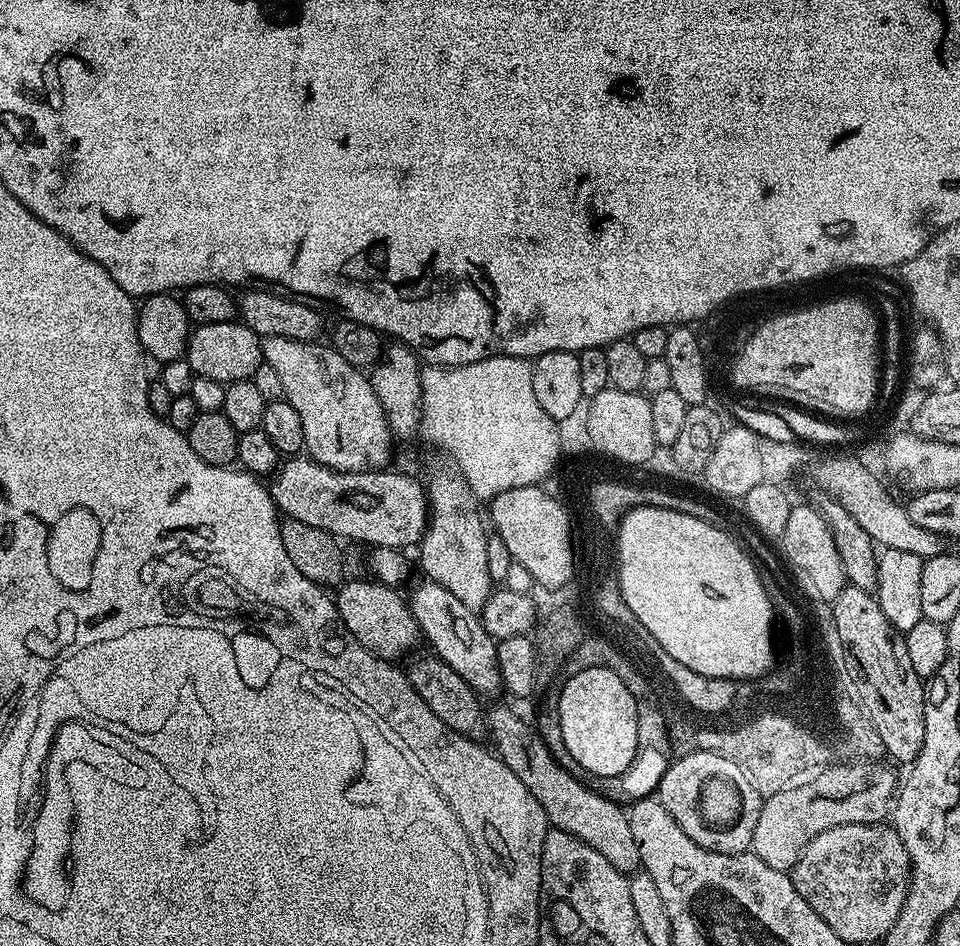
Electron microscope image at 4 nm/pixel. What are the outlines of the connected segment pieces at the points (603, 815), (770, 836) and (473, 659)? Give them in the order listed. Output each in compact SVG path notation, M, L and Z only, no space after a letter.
M500 704L497 708L487 709L486 732L490 740L492 736L491 747L496 755L506 762L506 766L510 766L510 770L514 770L514 774L518 774L522 786L538 798L540 811L546 814L552 828L586 842L586 846L594 846L594 850L598 850L598 854L602 854L602 858L606 858L606 862L610 862L610 866L619 872L631 874L641 867L627 811L623 807L620 809L621 805L615 799L607 800L594 789L587 788L579 775L571 776L555 760L554 752L547 748L531 723L527 724L514 709Z
M836 762L809 785L798 786L798 790L782 790L782 794L767 797L760 805L758 826L754 826L754 838L750 851L758 858L762 858L766 866L774 866L774 870L791 873L802 850L806 850L808 843L818 838L822 830L834 830L834 826L847 824L874 824L883 821L889 815L890 805L898 791L898 776L896 780L895 772L897 769L891 763L888 764L839 764Z
M425 579L410 595L410 607L419 635L428 639L428 644L433 653L440 657L450 670L462 674L466 682L477 694L484 692L500 692L500 671L498 670L498 658L496 657L497 641L482 626L479 615L473 609L462 606L454 594L448 590L442 590L433 580Z

